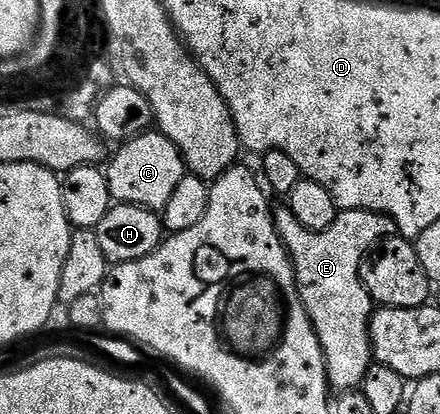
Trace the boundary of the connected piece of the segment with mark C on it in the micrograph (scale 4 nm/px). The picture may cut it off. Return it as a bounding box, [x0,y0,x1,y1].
[107,131,187,211]

